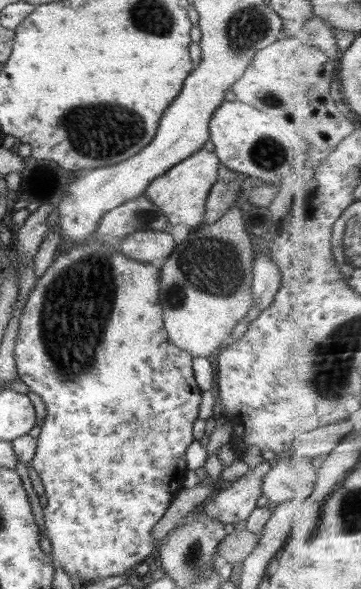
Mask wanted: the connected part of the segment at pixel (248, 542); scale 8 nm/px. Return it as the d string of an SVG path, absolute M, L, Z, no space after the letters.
M249 530L234 531L219 542L216 553L221 562L238 564L255 549L259 535Z

